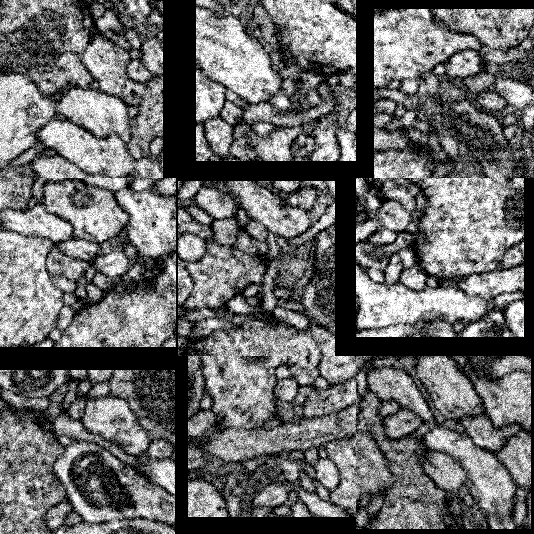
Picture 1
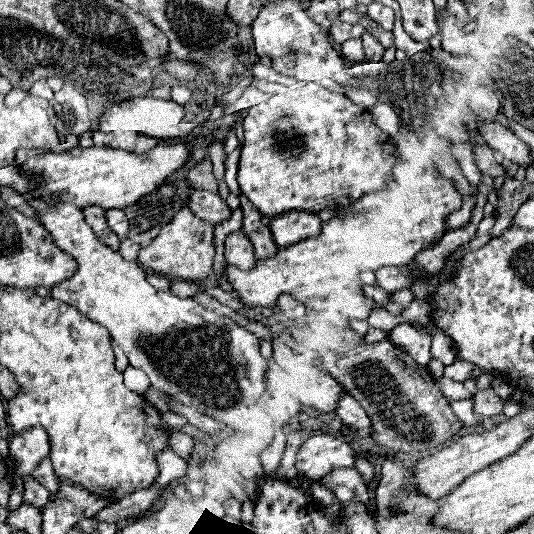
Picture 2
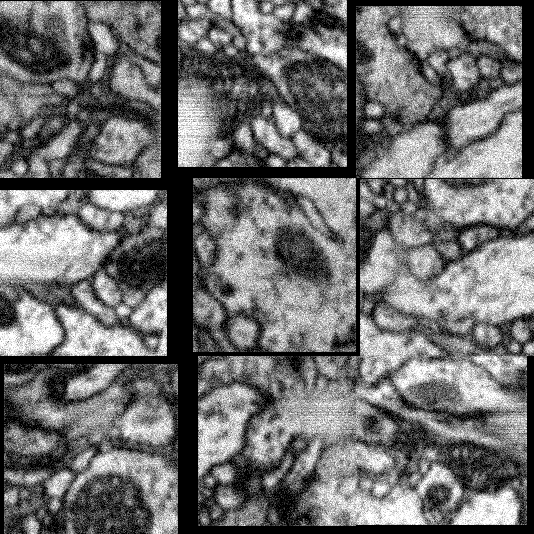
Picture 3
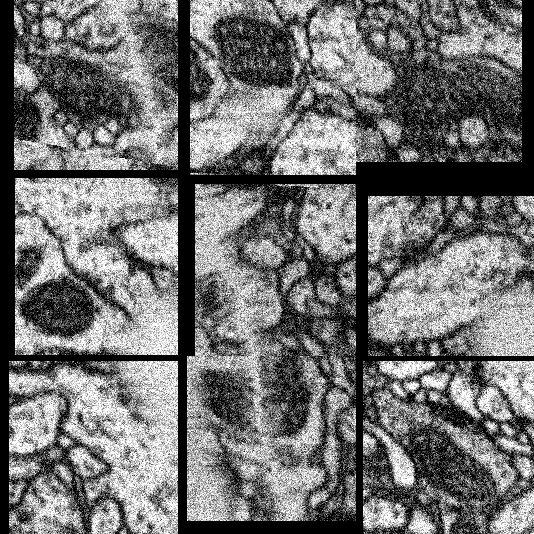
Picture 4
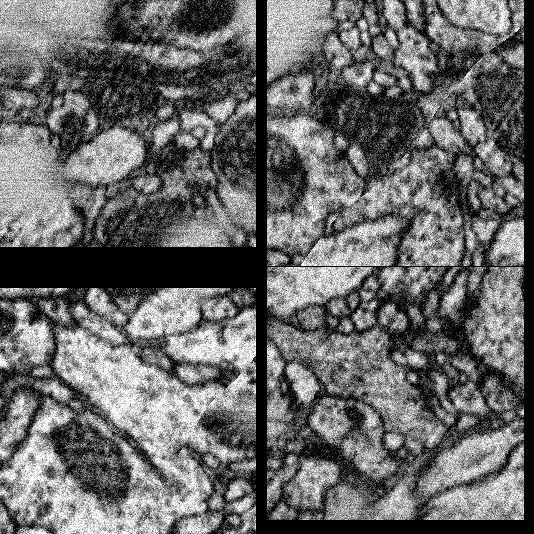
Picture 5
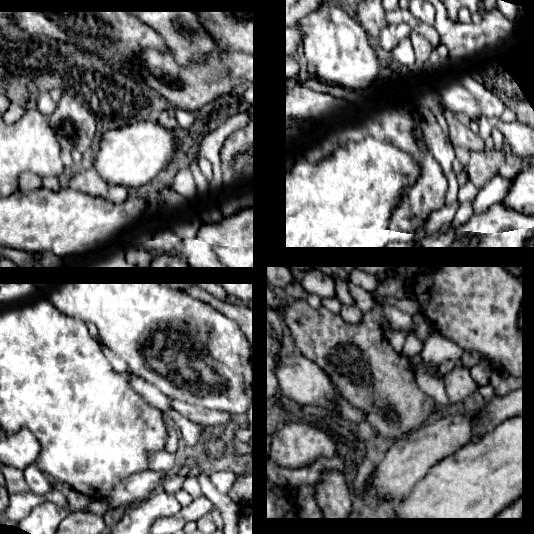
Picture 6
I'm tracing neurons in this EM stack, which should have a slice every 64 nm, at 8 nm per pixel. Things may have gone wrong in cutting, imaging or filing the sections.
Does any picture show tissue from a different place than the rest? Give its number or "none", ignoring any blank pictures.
1

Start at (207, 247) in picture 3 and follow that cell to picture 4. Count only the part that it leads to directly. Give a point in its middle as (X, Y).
(84, 464)

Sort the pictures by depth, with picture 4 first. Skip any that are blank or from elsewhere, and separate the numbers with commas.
4, 2, 6, 3, 5

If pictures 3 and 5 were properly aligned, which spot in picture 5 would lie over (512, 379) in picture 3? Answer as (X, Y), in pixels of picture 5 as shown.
(144, 13)

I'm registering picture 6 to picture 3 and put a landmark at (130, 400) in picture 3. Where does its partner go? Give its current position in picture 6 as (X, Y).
(323, 36)

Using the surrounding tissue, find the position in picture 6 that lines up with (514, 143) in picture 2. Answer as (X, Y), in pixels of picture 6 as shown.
(479, 106)

